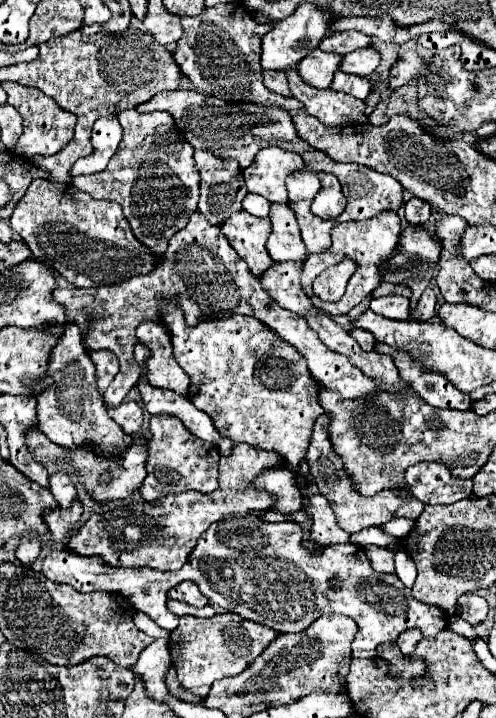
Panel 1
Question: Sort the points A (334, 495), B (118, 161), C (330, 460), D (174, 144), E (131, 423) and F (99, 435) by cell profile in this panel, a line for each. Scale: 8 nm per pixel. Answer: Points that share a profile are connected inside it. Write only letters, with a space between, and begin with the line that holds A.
A C
B D
E
F

